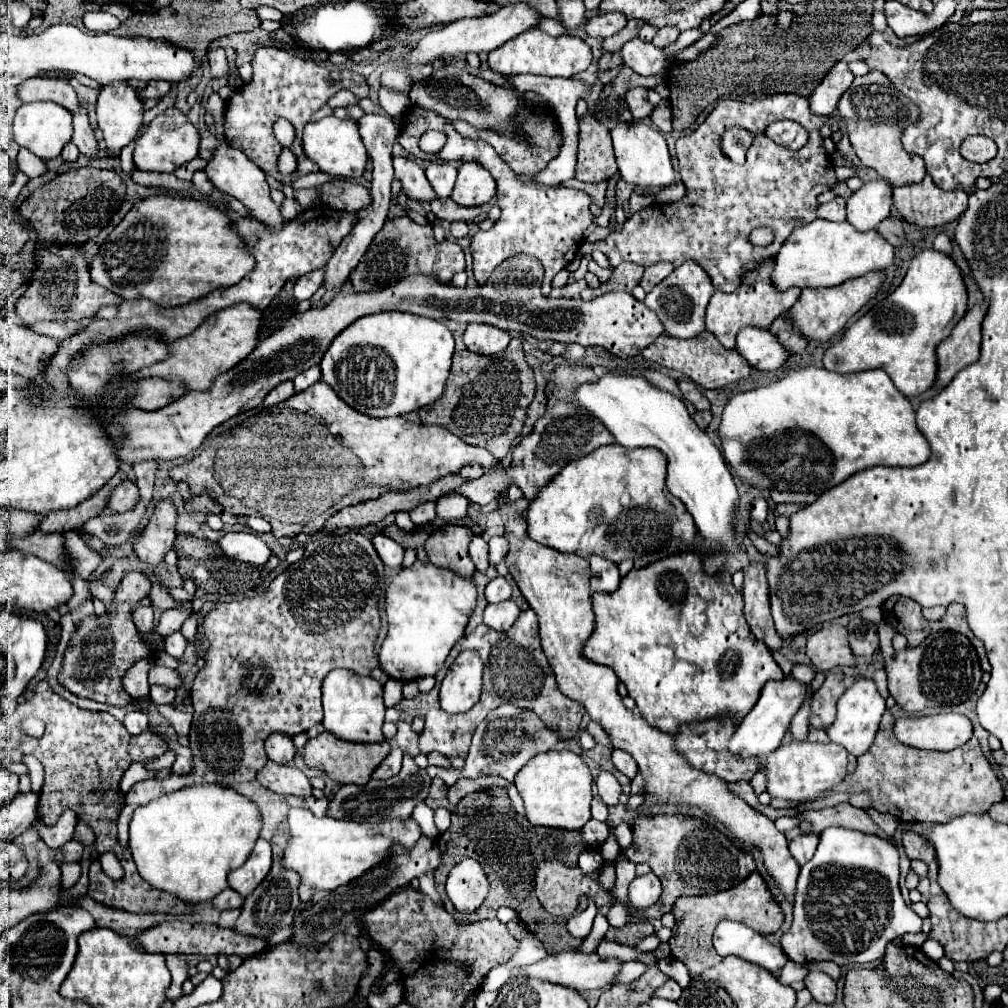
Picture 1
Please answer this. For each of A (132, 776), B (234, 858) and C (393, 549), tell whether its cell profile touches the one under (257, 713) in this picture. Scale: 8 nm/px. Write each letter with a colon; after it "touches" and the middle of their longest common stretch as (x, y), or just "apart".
A: touches (139, 782)
B: touches (170, 792)
C: touches (377, 552)

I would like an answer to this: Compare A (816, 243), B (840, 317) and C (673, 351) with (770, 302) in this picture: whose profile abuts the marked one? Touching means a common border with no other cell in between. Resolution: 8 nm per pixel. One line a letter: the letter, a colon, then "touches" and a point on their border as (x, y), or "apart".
A: touches (774, 285)
B: touches (793, 304)
C: touches (718, 341)

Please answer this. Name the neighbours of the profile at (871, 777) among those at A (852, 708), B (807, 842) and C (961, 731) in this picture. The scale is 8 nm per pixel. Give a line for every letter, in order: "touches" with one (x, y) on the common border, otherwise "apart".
A: touches (875, 735)
B: apart
C: touches (925, 749)

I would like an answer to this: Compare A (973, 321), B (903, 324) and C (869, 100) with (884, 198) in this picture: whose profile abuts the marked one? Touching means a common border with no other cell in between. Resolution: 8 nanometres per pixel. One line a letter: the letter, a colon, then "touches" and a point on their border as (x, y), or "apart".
A: apart
B: apart
C: touches (886, 180)

